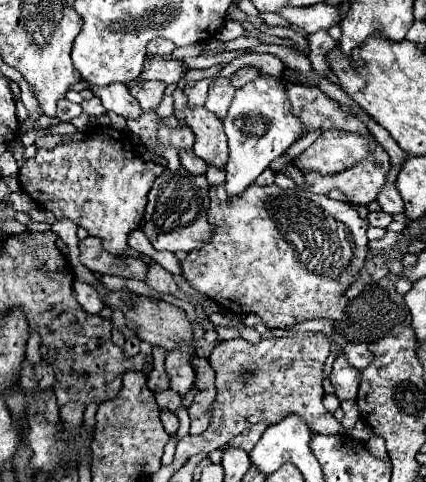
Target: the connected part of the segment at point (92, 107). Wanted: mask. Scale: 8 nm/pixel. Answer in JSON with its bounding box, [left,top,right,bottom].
[81,97,105,115]

